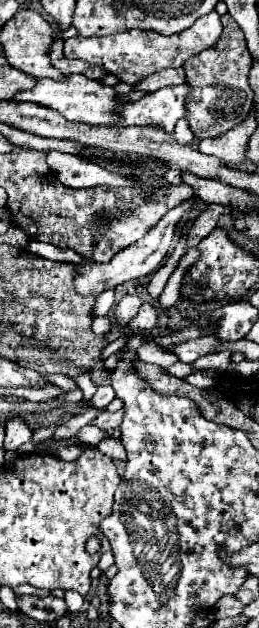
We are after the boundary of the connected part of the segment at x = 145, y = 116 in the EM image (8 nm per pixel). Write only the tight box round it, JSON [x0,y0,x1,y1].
[121,84,191,134]

